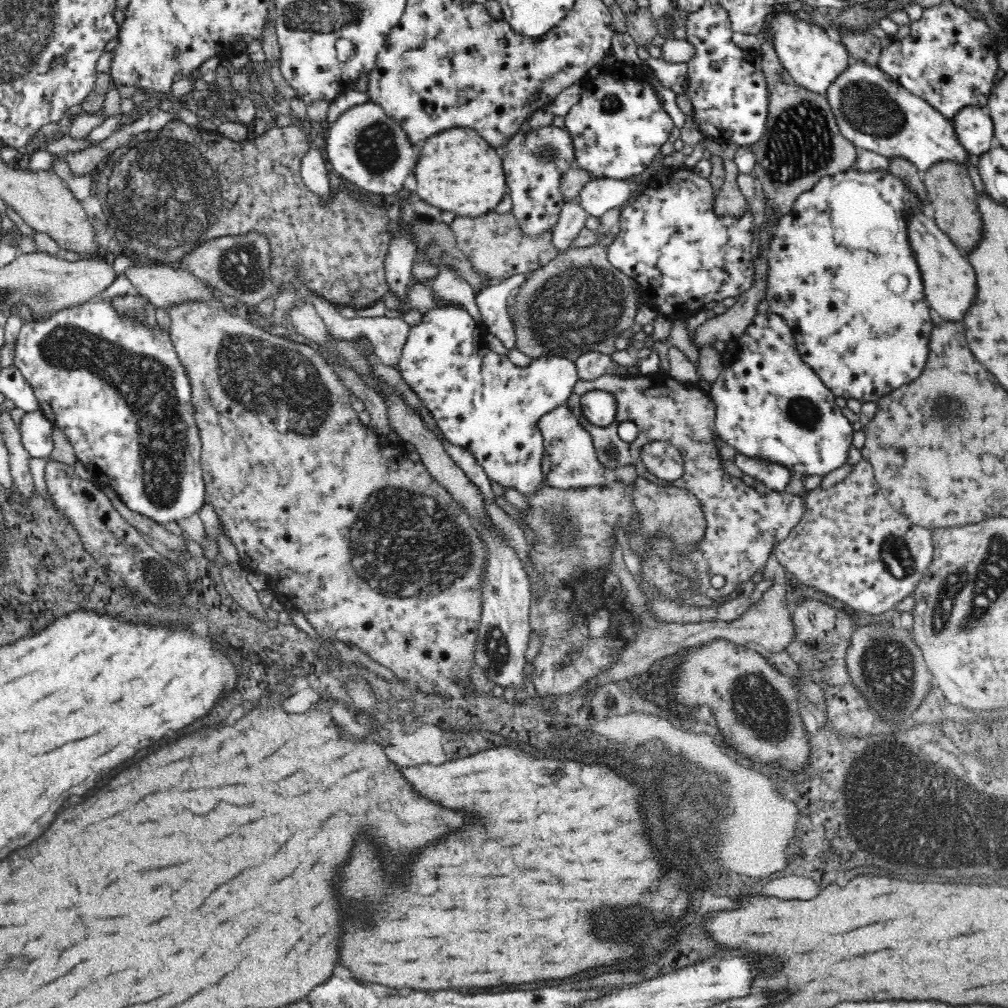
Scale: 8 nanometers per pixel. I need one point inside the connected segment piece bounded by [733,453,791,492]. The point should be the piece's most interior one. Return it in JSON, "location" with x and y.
{"location":[774,477]}

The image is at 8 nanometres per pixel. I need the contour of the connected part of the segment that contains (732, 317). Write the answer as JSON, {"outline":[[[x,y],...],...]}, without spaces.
{"outline":[[[760,246],[760,254],[758,260],[755,262],[755,285],[752,284],[752,287],[750,290],[746,290],[744,294],[741,294],[739,297],[737,297],[737,303],[730,309],[727,309],[725,313],[721,315],[716,315],[715,317],[706,319],[705,322],[698,326],[696,330],[694,330],[694,338],[692,338],[692,341],[694,343],[694,346],[697,349],[702,349],[704,347],[712,347],[716,342],[726,342],[727,344],[731,344],[731,341],[739,337],[746,329],[748,329],[748,326],[753,322],[754,317],[757,315],[757,304],[762,302],[765,298],[765,290],[766,290],[766,274],[768,274],[767,270],[767,256],[764,257],[761,256],[761,246]]]}

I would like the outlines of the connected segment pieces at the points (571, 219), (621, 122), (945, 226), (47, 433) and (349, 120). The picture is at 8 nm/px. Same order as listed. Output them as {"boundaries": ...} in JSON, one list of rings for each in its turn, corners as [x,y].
{"boundaries":[[[[578,199],[562,205],[559,212],[559,221],[554,226],[555,236],[553,239],[555,248],[558,248],[561,254],[570,248],[572,240],[584,228],[588,216],[589,214],[584,210]]],[[[620,62],[607,65],[602,74],[600,74],[598,78],[594,79],[593,82],[584,89],[578,104],[574,104],[574,106],[572,106],[572,110],[570,110],[570,112],[568,112],[568,114],[565,116],[564,129],[572,139],[572,146],[574,151],[572,164],[573,168],[581,170],[582,172],[587,172],[592,179],[610,178],[614,180],[625,180],[633,174],[640,174],[652,162],[655,154],[660,152],[660,147],[662,144],[664,144],[664,142],[666,142],[666,140],[668,140],[668,136],[670,136],[672,128],[675,127],[674,121],[672,121],[672,118],[668,115],[668,113],[666,113],[662,105],[663,99],[660,97],[660,94],[652,89],[648,81],[640,79],[635,74],[633,66]]],[[[941,160],[922,172],[927,197],[934,208],[935,223],[942,233],[964,254],[972,252],[982,238],[982,219],[977,207],[977,193],[967,166],[960,161]]],[[[42,410],[17,413],[21,443],[34,458],[46,458],[52,452],[51,430],[54,425]]],[[[365,102],[344,111],[325,132],[325,154],[342,177],[376,194],[394,194],[415,168],[418,150],[408,142],[401,126],[381,106]]]]}

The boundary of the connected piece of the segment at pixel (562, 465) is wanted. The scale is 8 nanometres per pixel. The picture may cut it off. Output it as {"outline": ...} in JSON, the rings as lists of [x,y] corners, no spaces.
{"outline":[[[567,404],[559,410],[543,414],[538,421],[545,452],[550,455],[551,469],[545,476],[546,482],[556,488],[580,488],[583,486],[598,486],[610,481],[609,469],[602,465],[594,448],[592,436],[582,423],[578,422],[576,414]]]}

